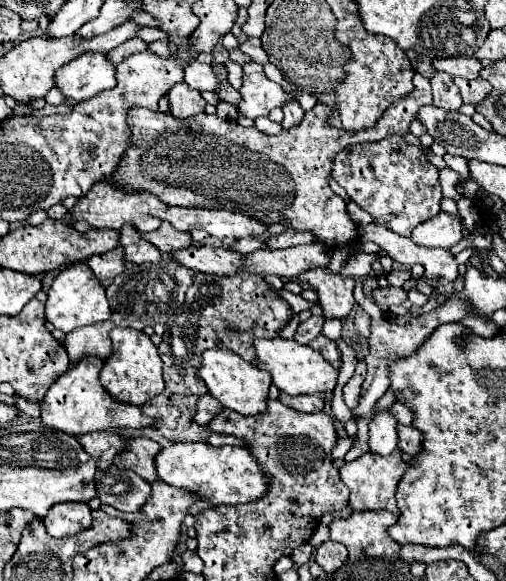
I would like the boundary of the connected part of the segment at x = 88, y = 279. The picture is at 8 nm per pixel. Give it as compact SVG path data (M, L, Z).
M72 263L64 269L52 283L46 301L46 319L60 331L70 333L76 327L94 325L110 317L110 305L106 299L106 289L86 263Z

